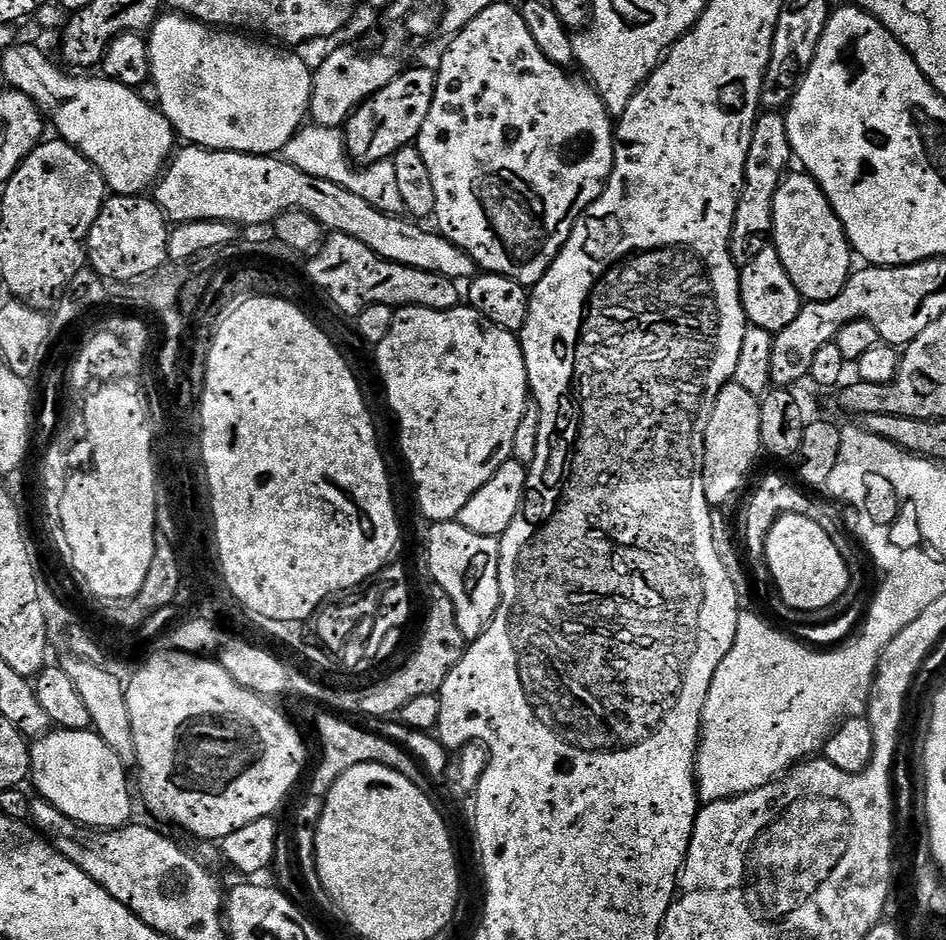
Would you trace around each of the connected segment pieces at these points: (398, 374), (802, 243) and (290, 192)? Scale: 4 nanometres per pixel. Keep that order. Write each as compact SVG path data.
M400 306L396 308L390 332L386 334L386 338L382 338L380 344L375 345L374 352L380 380L388 391L388 404L392 407L397 422L400 423L400 448L404 451L404 460L412 471L413 482L416 483L416 500L420 503L420 512L428 522L455 521L460 515L462 506L466 506L466 502L470 502L470 498L474 498L474 494L478 494L478 490L482 490L482 486L486 486L486 482L494 478L498 466L513 459L514 434L518 434L518 425L522 423L525 410L530 407L528 371L517 333L502 330L502 326L494 326L490 318L486 318L471 306L457 306L450 310Z
M803 170L793 171L785 176L778 186L778 194L774 194L774 222L772 223L771 243L774 245L778 258L782 258L782 266L786 266L786 274L794 282L805 301L829 300L846 286L850 273L853 271L854 253L848 243L848 236L844 232L838 214L828 201L828 196L820 188L820 183Z
M184 146L168 161L154 188L154 199L173 225L189 224L199 220L221 220L227 224L271 225L278 214L291 208L301 208L318 218L329 233L341 232L358 238L362 246L374 250L384 260L414 270L430 270L457 282L467 282L477 275L474 258L439 231L427 232L423 223L400 214L389 214L370 206L366 198L350 194L326 178L310 178L283 158L251 156L249 152L217 152L211 148Z

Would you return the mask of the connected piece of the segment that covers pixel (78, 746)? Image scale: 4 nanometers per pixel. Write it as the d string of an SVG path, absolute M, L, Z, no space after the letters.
M53 727L42 736L37 736L31 741L30 751L32 754L32 771L30 773L30 784L36 787L35 795L41 800L50 802L50 806L57 808L62 814L66 814L66 818L70 818L76 824L82 824L86 828L99 828L107 830L110 828L122 828L125 824L133 819L132 816L132 796L134 800L134 792L128 789L128 772L126 762L122 758L118 758L118 754L114 754L114 750L110 750L110 746L106 746L106 742L102 742L102 738L97 732L83 728L82 730L70 730L69 728Z

